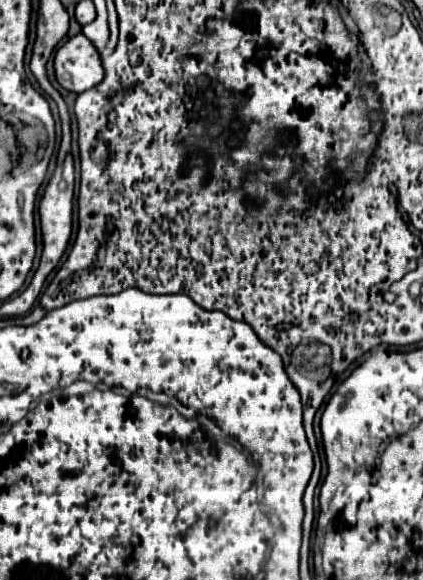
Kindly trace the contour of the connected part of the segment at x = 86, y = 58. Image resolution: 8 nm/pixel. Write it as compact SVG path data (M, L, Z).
M83 35L67 39L55 53L55 73L61 87L83 93L99 85L105 77L105 69L95 45Z

